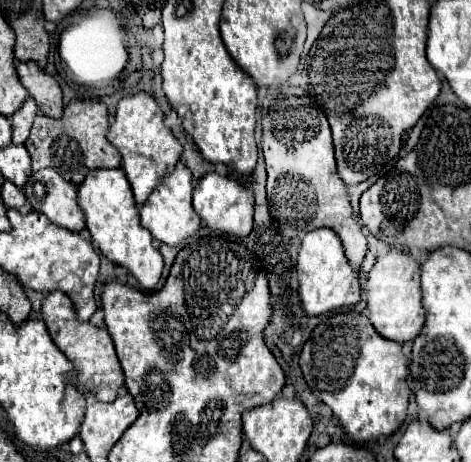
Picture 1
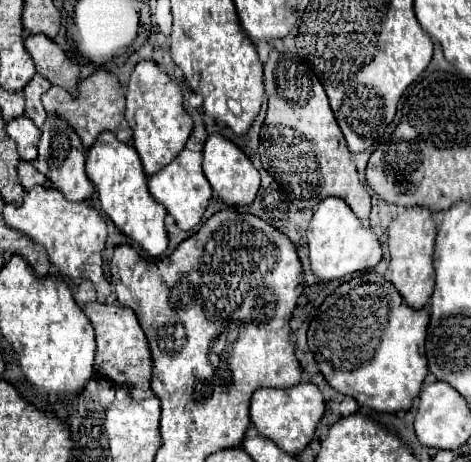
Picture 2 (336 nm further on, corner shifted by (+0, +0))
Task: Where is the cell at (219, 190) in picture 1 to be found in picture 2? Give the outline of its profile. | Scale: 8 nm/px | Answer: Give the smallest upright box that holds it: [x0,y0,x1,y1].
[204,135,260,205]

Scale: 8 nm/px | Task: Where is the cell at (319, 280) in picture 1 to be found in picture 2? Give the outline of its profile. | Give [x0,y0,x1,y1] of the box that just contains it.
[308,197,382,279]

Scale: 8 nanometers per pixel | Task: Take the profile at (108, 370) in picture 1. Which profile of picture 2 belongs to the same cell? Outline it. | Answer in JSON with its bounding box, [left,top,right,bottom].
[74,281,152,401]

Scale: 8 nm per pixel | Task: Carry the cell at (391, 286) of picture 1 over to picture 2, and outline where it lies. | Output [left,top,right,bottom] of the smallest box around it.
[388,207,436,309]

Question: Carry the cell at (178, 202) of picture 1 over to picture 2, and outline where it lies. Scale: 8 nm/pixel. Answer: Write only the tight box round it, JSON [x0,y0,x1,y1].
[148,149,212,231]

